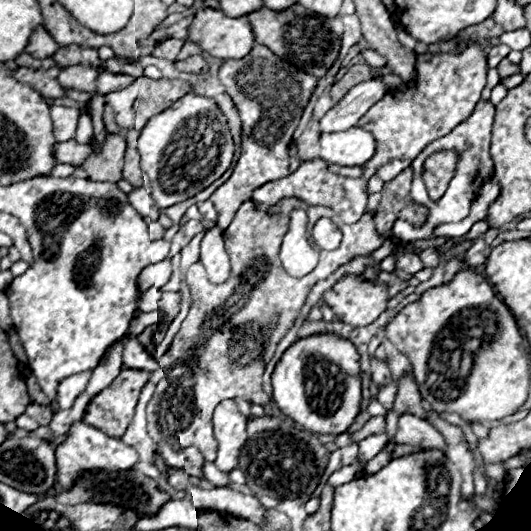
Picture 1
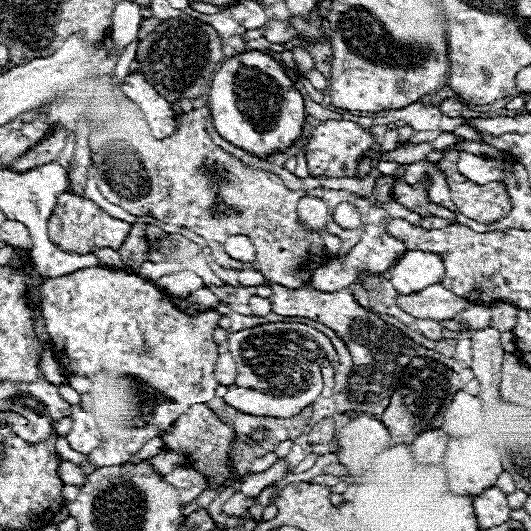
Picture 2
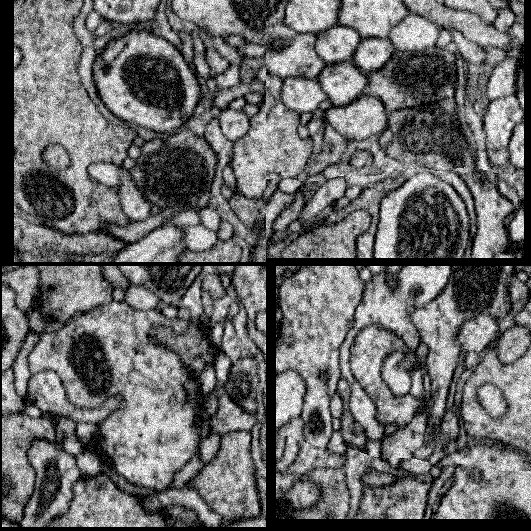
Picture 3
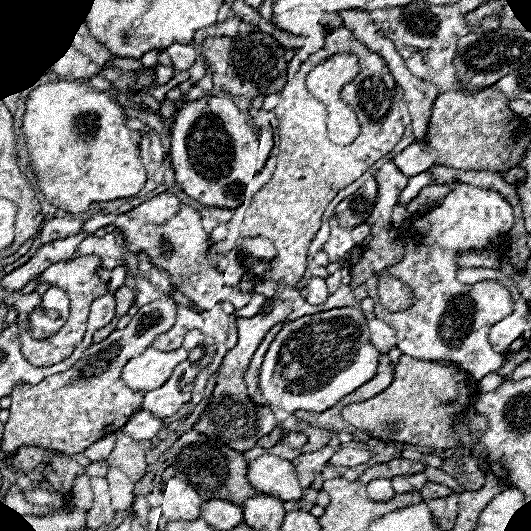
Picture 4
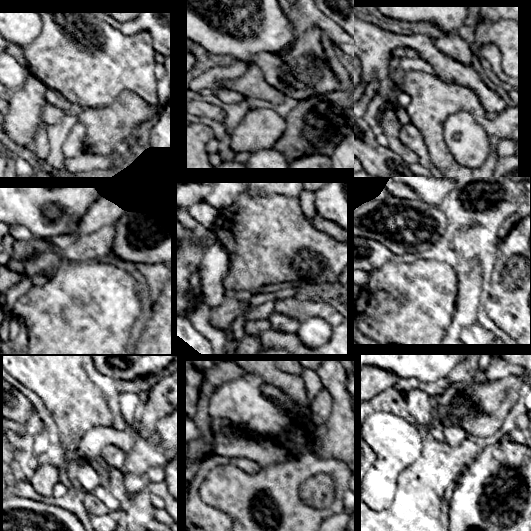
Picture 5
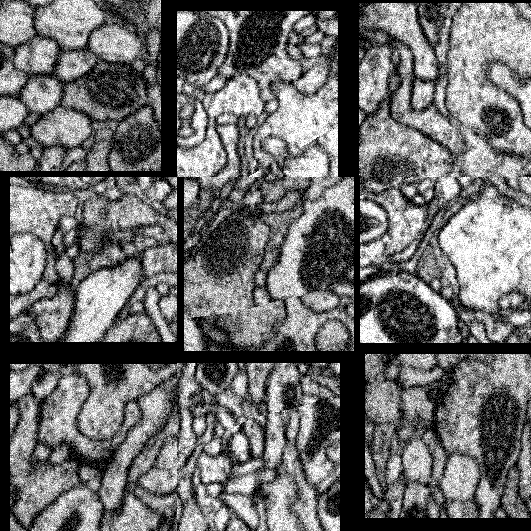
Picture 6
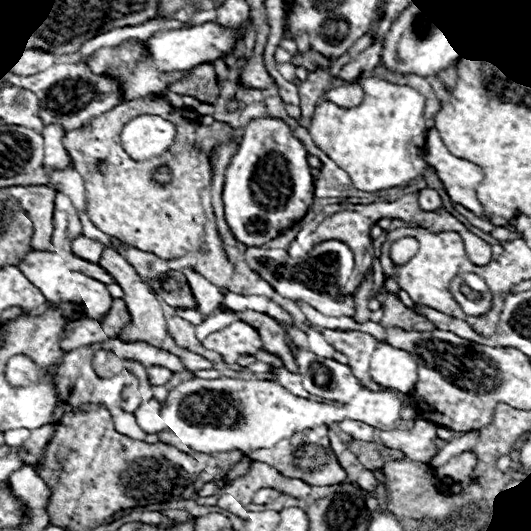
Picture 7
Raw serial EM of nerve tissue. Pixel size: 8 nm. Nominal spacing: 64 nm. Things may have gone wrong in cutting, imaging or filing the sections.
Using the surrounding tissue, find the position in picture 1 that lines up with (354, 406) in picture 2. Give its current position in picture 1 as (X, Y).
(237, 66)

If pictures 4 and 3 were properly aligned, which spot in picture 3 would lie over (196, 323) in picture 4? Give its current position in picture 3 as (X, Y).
(301, 463)

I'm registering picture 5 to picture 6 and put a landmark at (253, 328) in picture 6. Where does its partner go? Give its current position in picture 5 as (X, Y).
(246, 200)

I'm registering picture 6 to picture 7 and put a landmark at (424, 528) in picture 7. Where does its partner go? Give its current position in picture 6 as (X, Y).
(139, 14)

